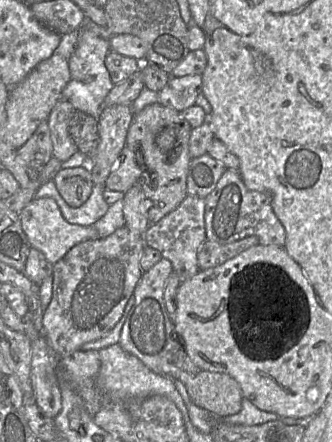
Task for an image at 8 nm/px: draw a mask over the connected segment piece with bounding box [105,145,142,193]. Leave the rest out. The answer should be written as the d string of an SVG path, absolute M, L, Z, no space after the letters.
M126 145L121 151L116 166L105 182L105 188L125 193L139 183L141 174L142 170L134 151Z

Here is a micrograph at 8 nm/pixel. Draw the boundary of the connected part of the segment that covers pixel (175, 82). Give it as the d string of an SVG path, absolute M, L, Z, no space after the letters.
M201 75L170 77L167 84L158 93L159 103L181 112L196 104L196 98L201 89Z

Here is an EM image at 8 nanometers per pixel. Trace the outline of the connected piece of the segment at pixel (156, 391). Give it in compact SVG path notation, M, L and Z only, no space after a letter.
M119 343L102 348L99 351L100 370L98 385L106 393L118 397L148 398L161 395L171 400L182 415L190 415L189 408L177 390L172 378L154 372L142 361L126 352Z

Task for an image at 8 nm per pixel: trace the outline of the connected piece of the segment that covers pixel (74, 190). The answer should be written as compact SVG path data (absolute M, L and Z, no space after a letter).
M89 166L62 168L54 181L63 199L73 208L88 200L95 184Z

